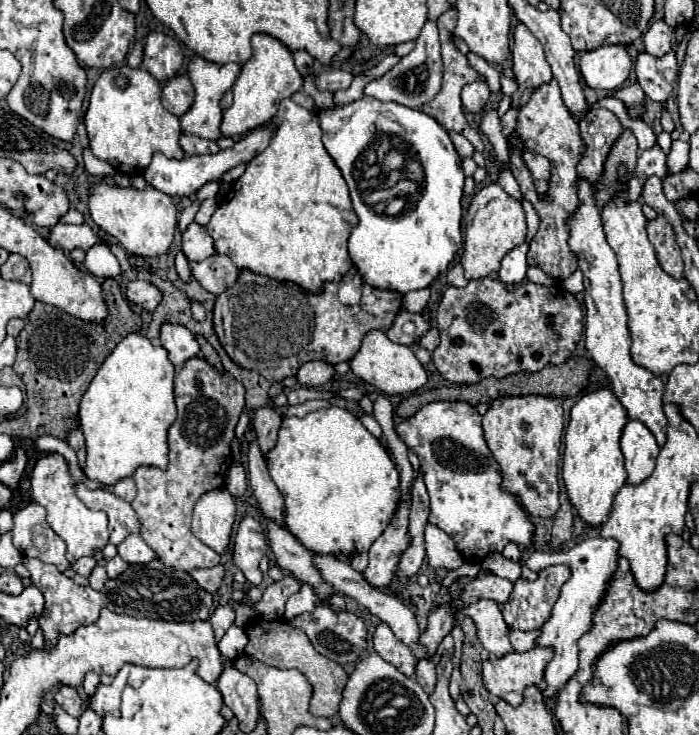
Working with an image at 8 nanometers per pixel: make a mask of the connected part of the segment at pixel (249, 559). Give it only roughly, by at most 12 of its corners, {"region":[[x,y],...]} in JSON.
{"region":[[259,520],[239,524],[233,562],[259,586],[269,544]]}

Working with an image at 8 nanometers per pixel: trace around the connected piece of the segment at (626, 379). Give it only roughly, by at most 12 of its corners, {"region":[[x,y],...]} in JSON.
{"region":[[589,180],[569,248],[585,284],[585,348],[663,446],[663,382],[631,360],[619,264]]}

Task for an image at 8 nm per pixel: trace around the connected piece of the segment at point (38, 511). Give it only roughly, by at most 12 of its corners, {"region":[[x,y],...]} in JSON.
{"region":[[35,502],[13,516],[23,556],[69,568],[65,542]]}

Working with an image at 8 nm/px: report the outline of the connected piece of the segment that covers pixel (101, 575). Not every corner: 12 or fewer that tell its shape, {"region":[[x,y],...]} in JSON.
{"region":[[101,564],[93,568],[89,584],[101,590],[107,582],[107,572]]}

